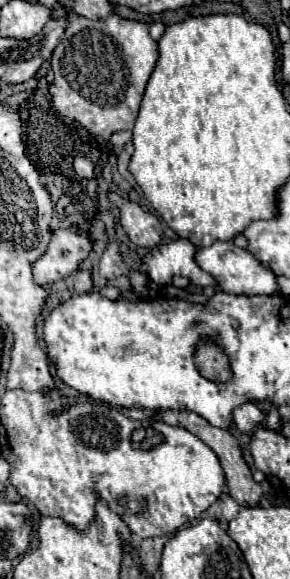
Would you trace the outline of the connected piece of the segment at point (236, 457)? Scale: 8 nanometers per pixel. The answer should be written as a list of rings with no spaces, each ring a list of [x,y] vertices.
[[[161,411],[161,413],[157,413],[157,419],[159,419],[159,421],[165,421],[167,425],[179,425],[179,427],[191,431],[193,435],[197,435],[205,445],[209,445],[209,447],[217,453],[217,457],[219,457],[219,461],[221,461],[221,465],[223,465],[223,469],[225,469],[229,495],[231,495],[241,507],[255,507],[255,505],[259,505],[261,495],[263,495],[261,485],[253,481],[253,475],[251,475],[251,471],[249,471],[249,465],[247,465],[245,459],[243,459],[243,451],[241,451],[237,439],[235,439],[227,429],[213,427],[213,425],[209,425],[203,417],[199,417],[197,413],[191,413],[191,411]]]

